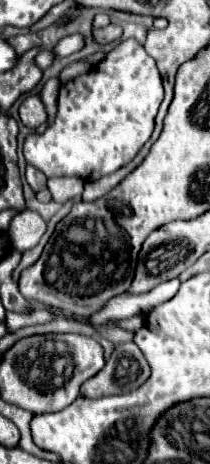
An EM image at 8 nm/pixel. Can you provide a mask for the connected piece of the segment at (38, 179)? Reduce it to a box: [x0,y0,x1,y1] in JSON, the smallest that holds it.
[27,166,47,192]

